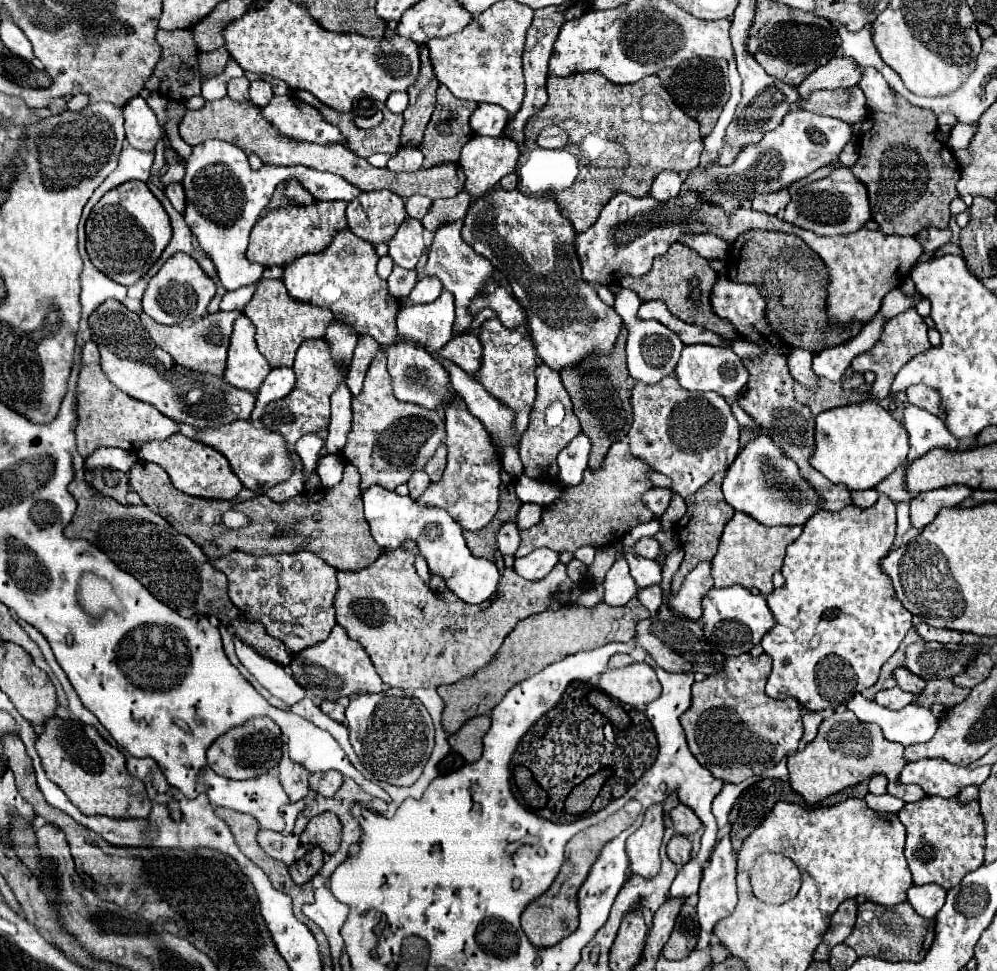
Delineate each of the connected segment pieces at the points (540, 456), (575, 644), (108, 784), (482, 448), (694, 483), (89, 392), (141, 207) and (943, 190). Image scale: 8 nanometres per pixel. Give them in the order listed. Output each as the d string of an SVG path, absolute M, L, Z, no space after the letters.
M542 363L536 367L536 379L538 379L536 401L532 405L528 429L522 433L522 439L520 439L520 457L524 463L524 473L528 477L536 481L556 483L558 481L556 457L580 433L580 423L572 413L572 403L568 399L566 389L562 387L560 373Z
M634 597L624 607L610 607L606 603L600 603L594 609L586 609L572 603L572 605L564 605L558 611L544 611L522 619L510 631L510 635L506 635L490 667L484 667L482 671L476 671L472 677L460 679L458 683L438 687L438 693L446 703L444 715L442 715L444 729L448 733L456 733L470 717L490 713L504 699L510 687L542 671L546 665L556 663L558 659L564 659L578 651L602 647L612 641L620 641L620 643L634 641L636 623L648 617L650 617L650 611L638 601L638 597Z
M52 717L36 739L36 751L42 759L46 777L56 783L82 813L114 819L140 819L150 815L152 801L148 799L144 783L128 775L124 755L108 745L94 727Z
M454 395L452 403L444 403L446 413L446 447L448 447L448 465L444 469L442 481L432 483L418 499L422 507L442 507L454 521L464 529L482 529L486 527L498 511L498 487L500 487L500 469L502 459L498 449L492 443L492 437L486 433L484 425L470 415L466 403Z
M674 375L656 385L636 383L632 409L634 421L628 431L632 455L650 463L654 471L670 477L674 493L684 499L706 485L714 473L726 471L740 453L740 427L728 401L718 393L686 391Z
M88 341L82 347L82 371L78 379L78 425L76 425L76 441L82 457L88 457L100 447L120 447L126 451L138 451L142 443L150 439L168 439L178 433L178 425L162 415L156 407L132 399L118 387L114 387L104 371L100 369L100 353L98 347Z
M130 181L108 191L94 205L86 221L86 237L86 251L94 267L122 285L132 285L142 279L160 259L162 251L172 239L172 227L168 213L152 195L148 185L142 181Z
M898 97L898 111L892 115L870 113L876 121L874 127L860 135L860 159L850 169L868 191L872 219L878 223L884 235L916 235L924 227L946 229L950 221L950 203L958 195L956 183L960 179L960 165L952 153L952 149L940 141L936 141L934 133L938 129L936 115L928 109L920 109L910 105L906 99Z

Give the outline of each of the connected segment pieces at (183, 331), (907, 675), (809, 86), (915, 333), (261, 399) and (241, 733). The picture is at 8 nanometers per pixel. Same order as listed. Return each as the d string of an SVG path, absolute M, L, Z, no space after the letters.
M218 311L214 315L206 315L200 321L192 323L190 327L166 327L166 325L158 325L154 319L150 319L146 313L140 315L142 325L146 327L146 331L150 333L150 339L164 349L178 365L184 365L188 369L194 371L208 371L212 375L222 377L224 367L226 367L226 353L228 353L228 345L230 345L230 335L232 335L232 325L238 319L238 315L242 315L242 311Z
M898 667L898 669L894 671L894 679L898 681L898 687L900 687L900 689L910 691L910 693L914 693L914 695L920 695L922 689L926 687L926 681L922 681L920 677L916 677L914 673L910 673L910 671L904 669L904 667Z
M834 57L830 63L818 67L812 75L804 79L802 85L798 85L800 99L808 99L810 93L820 89L842 89L842 87L854 87L858 85L862 77L862 71L858 69L856 61L850 57Z
M908 309L900 315L896 315L894 319L890 319L880 335L880 341L876 343L876 347L872 347L870 351L866 351L864 355L858 355L852 361L852 367L860 373L872 371L876 373L876 381L872 385L872 393L878 399L884 399L890 391L890 385L894 381L894 375L904 367L904 363L908 363L912 359L912 355L918 355L922 351L930 349L930 341L928 341L928 327L924 323L924 319L916 313L916 309Z
M284 367L272 369L268 379L262 383L262 387L256 393L256 407L252 411L252 421L262 417L268 403L278 401L284 395L288 395L294 389L294 381L296 381L296 377L294 377L292 369L284 369Z
M266 717L248 719L246 723L232 727L224 735L220 735L208 749L208 767L212 767L218 775L228 779L254 779L268 773L272 767L278 765L282 757L282 739L280 727Z

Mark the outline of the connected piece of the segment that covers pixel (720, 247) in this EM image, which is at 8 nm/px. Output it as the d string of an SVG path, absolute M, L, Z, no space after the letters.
M702 233L702 235L680 235L680 243L702 255L704 259L726 259L728 255L728 243L712 233Z

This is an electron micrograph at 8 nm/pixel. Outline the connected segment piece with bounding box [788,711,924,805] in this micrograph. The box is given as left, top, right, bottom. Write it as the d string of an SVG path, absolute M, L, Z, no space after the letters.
M836 711L832 717L824 719L816 739L788 757L790 785L810 805L816 805L826 797L846 787L854 787L874 775L886 775L890 795L904 799L905 803L920 801L924 791L918 785L902 785L898 779L904 765L904 747L898 743L888 743L878 725L860 721L852 711Z

